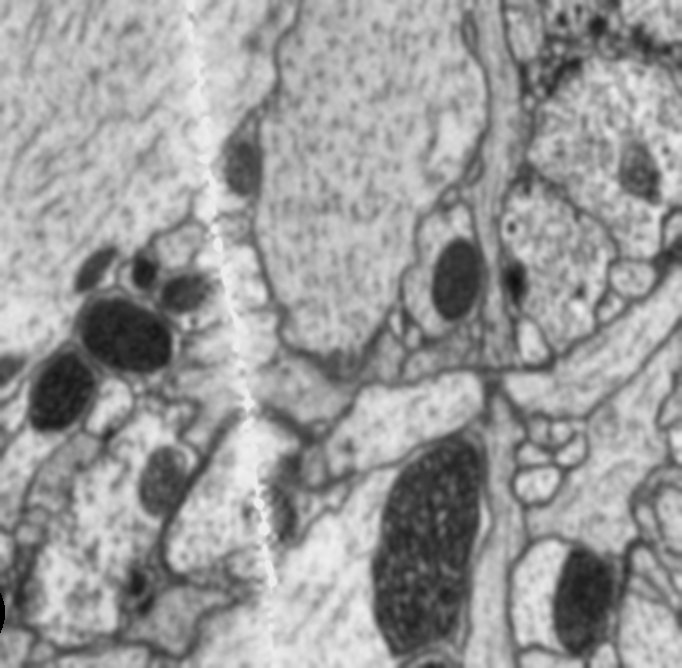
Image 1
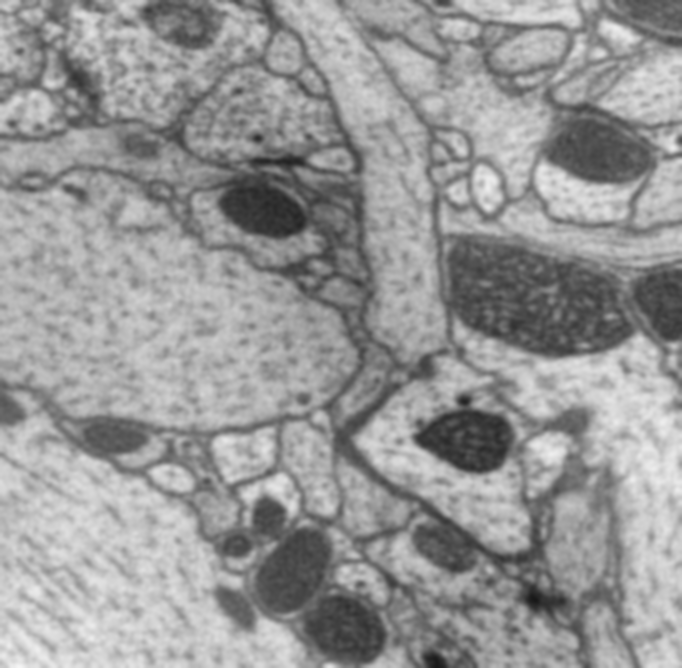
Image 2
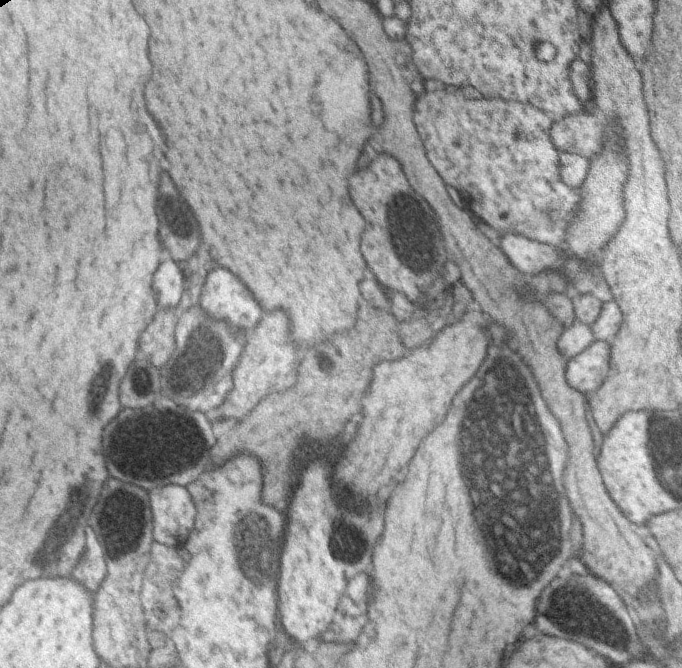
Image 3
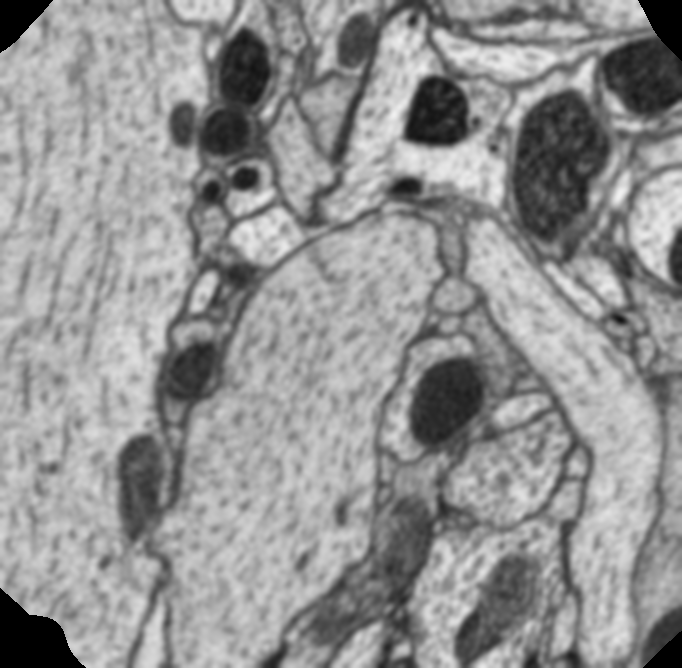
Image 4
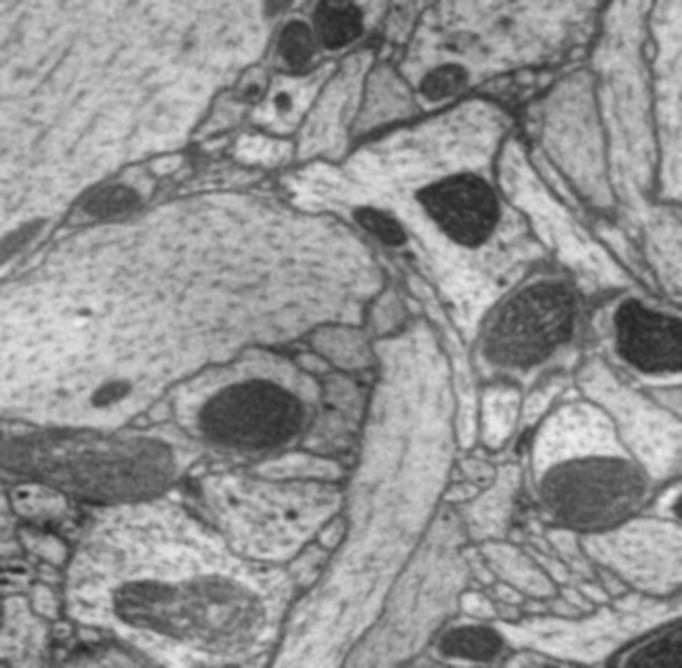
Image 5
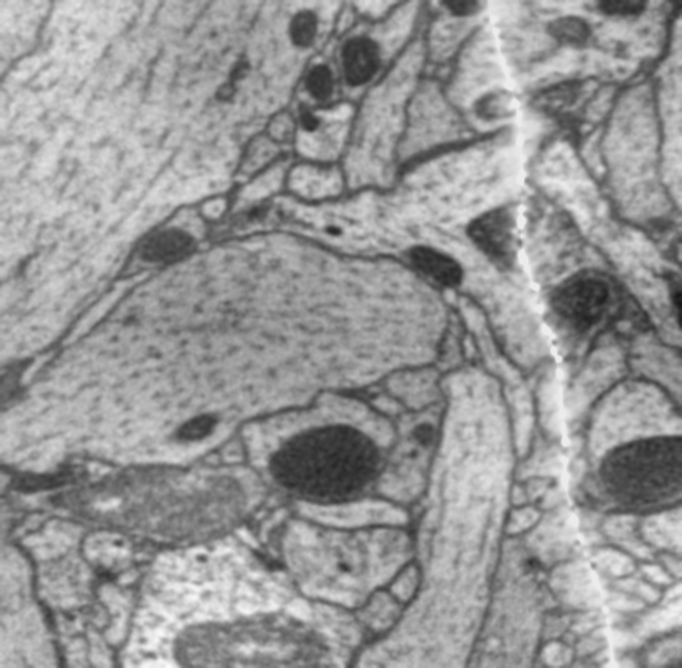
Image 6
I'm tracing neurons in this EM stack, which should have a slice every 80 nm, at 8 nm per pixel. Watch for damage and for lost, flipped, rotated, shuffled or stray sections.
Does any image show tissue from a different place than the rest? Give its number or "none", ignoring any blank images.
none

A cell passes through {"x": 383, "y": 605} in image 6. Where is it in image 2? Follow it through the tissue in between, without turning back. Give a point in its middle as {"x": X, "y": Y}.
{"x": 286, "y": 54}

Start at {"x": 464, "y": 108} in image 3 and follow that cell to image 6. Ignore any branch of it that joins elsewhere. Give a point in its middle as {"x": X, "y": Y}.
{"x": 337, "y": 568}

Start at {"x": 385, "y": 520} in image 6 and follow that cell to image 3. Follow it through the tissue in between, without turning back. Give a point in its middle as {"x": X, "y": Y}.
{"x": 532, "y": 257}

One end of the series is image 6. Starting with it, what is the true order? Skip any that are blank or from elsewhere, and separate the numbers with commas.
6, 5, 4, 2, 1, 3

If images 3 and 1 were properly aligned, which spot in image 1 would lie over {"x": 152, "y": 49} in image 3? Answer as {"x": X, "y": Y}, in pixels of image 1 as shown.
{"x": 305, "y": 5}

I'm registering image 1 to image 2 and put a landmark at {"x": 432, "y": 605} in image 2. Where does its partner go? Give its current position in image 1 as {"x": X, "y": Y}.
{"x": 99, "y": 479}

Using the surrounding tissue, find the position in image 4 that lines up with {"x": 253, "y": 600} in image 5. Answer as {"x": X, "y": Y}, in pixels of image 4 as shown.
{"x": 529, "y": 555}

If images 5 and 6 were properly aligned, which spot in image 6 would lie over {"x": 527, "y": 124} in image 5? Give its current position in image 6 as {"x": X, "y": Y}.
{"x": 583, "y": 126}

